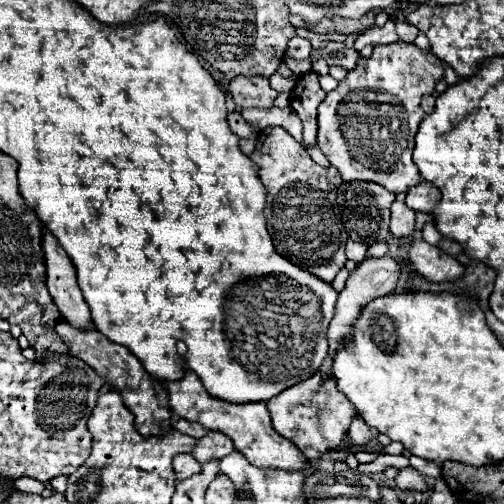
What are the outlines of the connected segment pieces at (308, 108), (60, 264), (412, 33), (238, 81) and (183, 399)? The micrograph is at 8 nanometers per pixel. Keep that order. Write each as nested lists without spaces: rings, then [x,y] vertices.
[[[308,72],[308,74],[298,78],[298,82],[292,90],[290,106],[294,108],[294,112],[302,120],[302,126],[304,126],[302,142],[304,142],[304,146],[316,146],[316,132],[318,132],[316,114],[318,114],[318,106],[324,98],[326,98],[326,92],[320,88],[318,74]]]
[[[44,230],[44,254],[46,254],[46,284],[48,284],[50,296],[52,296],[54,304],[58,306],[62,318],[78,330],[94,328],[92,318],[90,318],[90,308],[84,302],[82,292],[76,284],[76,270],[72,268],[72,262],[68,260],[68,256],[64,256],[64,248],[60,248],[60,244],[56,244],[56,238],[48,230]]]
[[[402,20],[396,22],[396,32],[398,32],[402,42],[414,42],[416,36],[418,36],[418,28],[408,24],[408,22],[402,22]]]
[[[236,76],[228,86],[234,104],[240,106],[272,106],[276,98],[276,90],[270,88],[268,80],[262,76]]]
[[[186,372],[186,376],[178,382],[168,382],[168,400],[180,418],[188,422],[198,422],[206,430],[216,430],[226,434],[238,452],[242,452],[250,464],[256,468],[278,468],[278,470],[304,470],[308,466],[306,456],[286,438],[282,438],[270,422],[270,414],[266,410],[266,404],[228,404],[222,400],[216,400],[204,392],[204,386],[200,384],[200,378],[194,372]]]

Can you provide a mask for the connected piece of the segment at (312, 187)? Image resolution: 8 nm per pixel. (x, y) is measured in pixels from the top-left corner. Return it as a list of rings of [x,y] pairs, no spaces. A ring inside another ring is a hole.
[[[278,126],[258,132],[250,160],[260,166],[260,180],[268,190],[266,218],[276,252],[320,280],[332,282],[344,268],[344,246],[348,240],[336,204],[336,188],[342,184],[340,172],[332,166],[318,166],[306,148]]]

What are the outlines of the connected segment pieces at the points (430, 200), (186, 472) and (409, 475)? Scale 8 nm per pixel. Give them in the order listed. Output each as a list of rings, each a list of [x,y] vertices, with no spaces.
[[[420,182],[406,192],[408,208],[416,212],[430,212],[434,204],[440,200],[440,190],[432,182]]]
[[[178,454],[178,456],[174,456],[172,468],[174,468],[176,480],[186,480],[186,478],[190,478],[190,476],[194,476],[194,474],[198,474],[202,470],[202,466],[194,460],[192,454]]]
[[[404,468],[398,472],[396,476],[396,486],[402,488],[402,490],[426,490],[426,482],[424,482],[424,476],[420,472],[416,472],[414,468]]]

